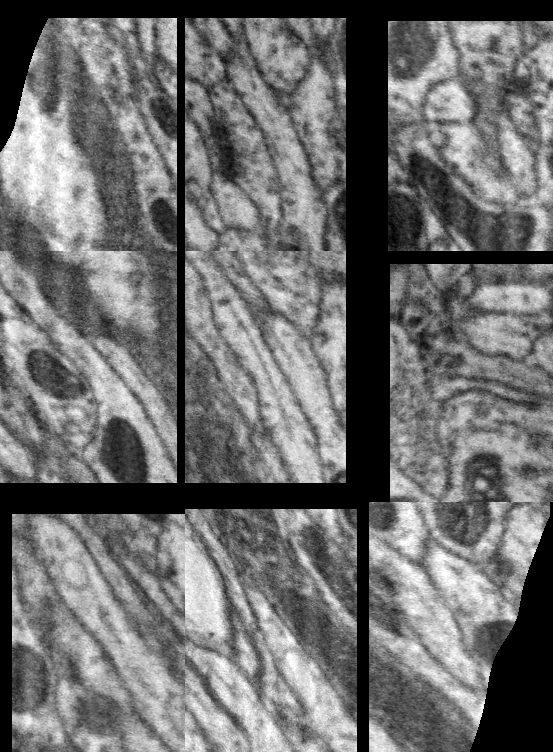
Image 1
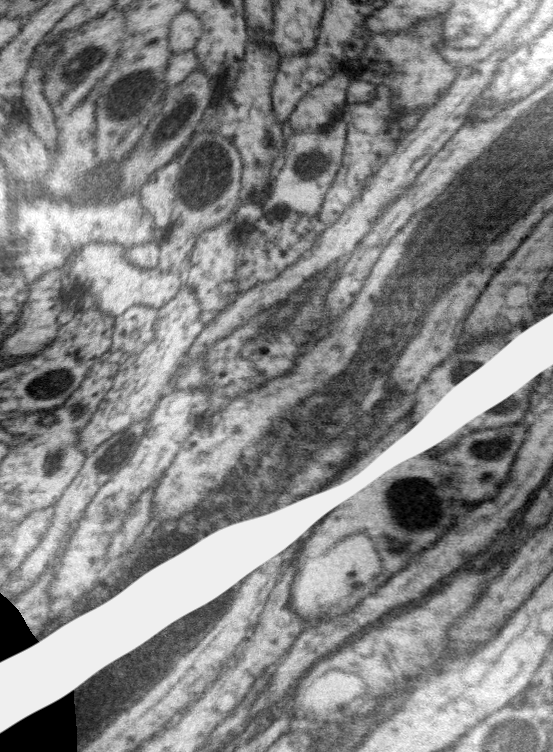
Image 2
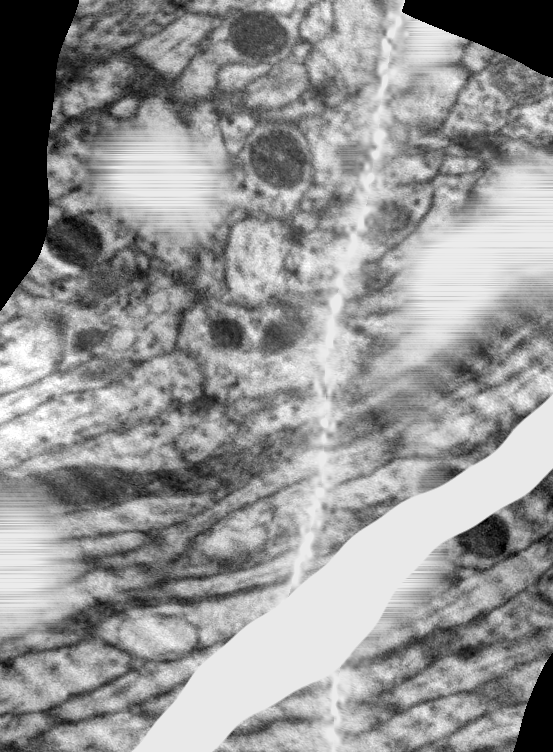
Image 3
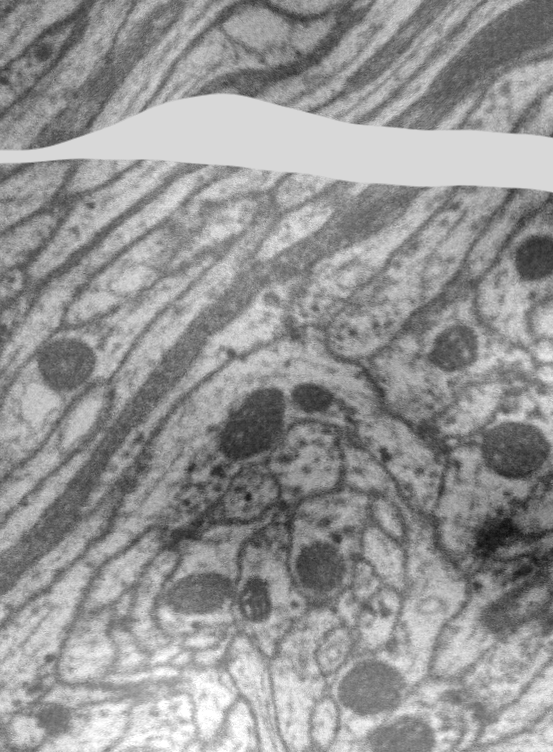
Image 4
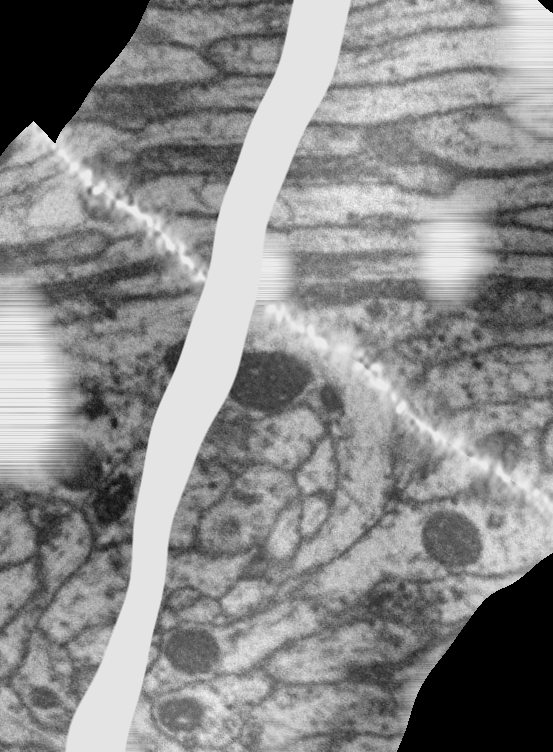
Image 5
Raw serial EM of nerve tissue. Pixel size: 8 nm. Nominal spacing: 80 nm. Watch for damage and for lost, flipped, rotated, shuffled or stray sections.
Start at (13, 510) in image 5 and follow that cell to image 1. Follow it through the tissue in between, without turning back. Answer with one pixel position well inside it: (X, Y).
(282, 59)

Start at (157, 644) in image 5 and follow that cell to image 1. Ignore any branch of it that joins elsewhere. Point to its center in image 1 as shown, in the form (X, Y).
(448, 101)

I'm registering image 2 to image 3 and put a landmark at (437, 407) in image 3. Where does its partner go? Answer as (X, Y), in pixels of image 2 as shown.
(421, 315)

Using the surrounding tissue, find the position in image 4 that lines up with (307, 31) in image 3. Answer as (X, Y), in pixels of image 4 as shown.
(327, 711)

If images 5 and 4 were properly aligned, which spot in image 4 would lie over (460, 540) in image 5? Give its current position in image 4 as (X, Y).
(522, 446)

